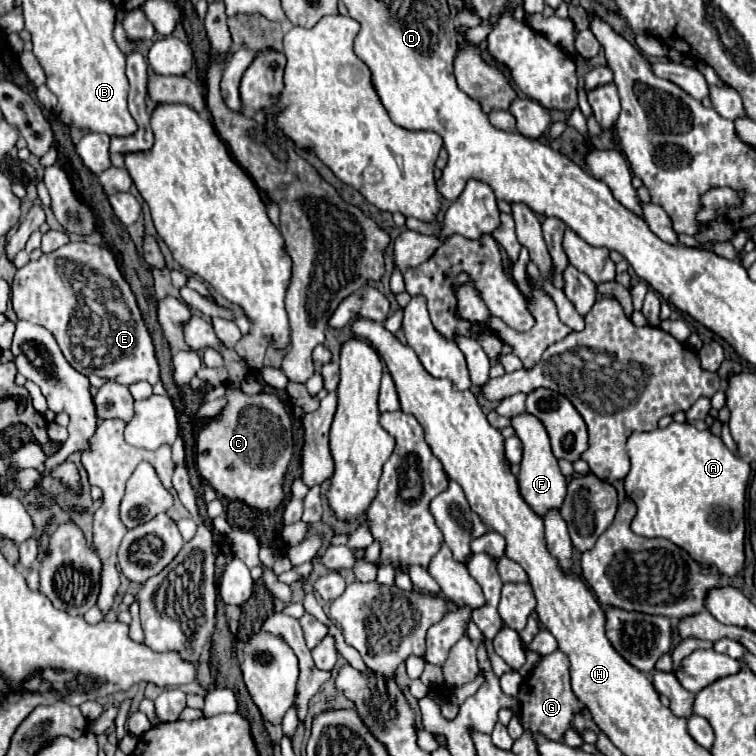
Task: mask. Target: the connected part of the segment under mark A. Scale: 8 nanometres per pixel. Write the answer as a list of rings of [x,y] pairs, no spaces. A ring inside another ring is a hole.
[[[669,424],[653,432],[635,432],[627,440],[631,472],[625,478],[625,492],[637,504],[635,532],[647,538],[667,538],[687,550],[699,564],[715,564],[721,574],[733,576],[743,568],[745,540],[745,490],[751,467],[737,458],[711,430],[697,430],[691,424]]]

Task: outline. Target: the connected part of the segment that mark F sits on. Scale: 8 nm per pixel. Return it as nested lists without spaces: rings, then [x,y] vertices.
[[[523,412],[511,420],[511,426],[515,428],[519,440],[523,442],[523,462],[521,462],[521,472],[517,476],[519,492],[521,492],[523,500],[539,516],[545,516],[549,510],[559,510],[563,504],[563,496],[567,496],[567,480],[561,474],[559,464],[551,452],[549,436],[547,436],[543,424],[535,416]]]

